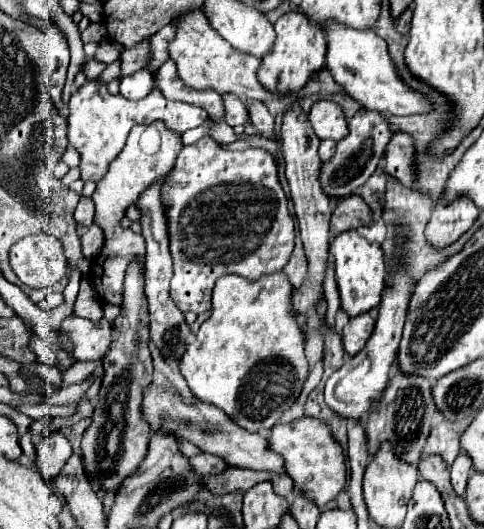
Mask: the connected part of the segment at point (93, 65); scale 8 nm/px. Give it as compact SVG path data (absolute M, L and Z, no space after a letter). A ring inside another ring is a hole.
M96 59L86 61L86 77L88 79L96 79L104 69L106 69L106 63L102 63L102 61L96 61Z

